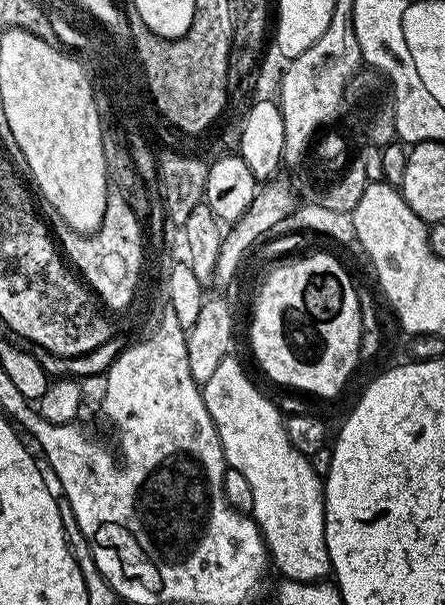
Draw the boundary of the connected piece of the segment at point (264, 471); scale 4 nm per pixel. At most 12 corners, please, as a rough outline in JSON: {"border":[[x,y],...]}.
{"border":[[231,355],[201,386],[287,581],[331,572],[323,478]]}

